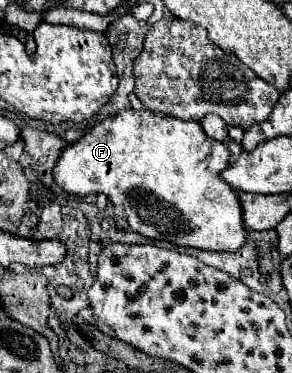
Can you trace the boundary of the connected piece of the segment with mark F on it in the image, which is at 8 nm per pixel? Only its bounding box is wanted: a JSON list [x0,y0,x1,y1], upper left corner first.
[53,109,245,251]

